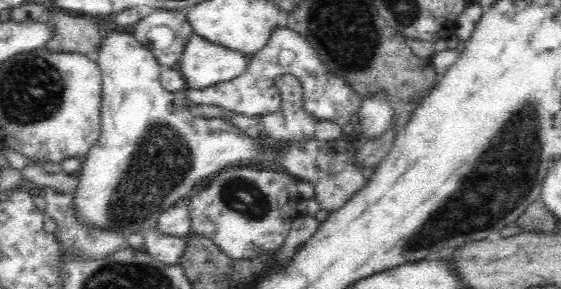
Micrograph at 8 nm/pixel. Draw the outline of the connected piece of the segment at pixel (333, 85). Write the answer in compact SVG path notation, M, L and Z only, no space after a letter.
M277 27L269 41L255 55L248 58L245 71L229 81L221 81L205 89L185 88L188 105L212 105L246 117L265 117L277 113L282 97L275 85L279 76L291 74L299 79L303 88L303 110L317 121L329 121L343 127L351 127L351 115L359 109L361 101L349 82L335 74L327 73L317 52L301 34L291 28Z

